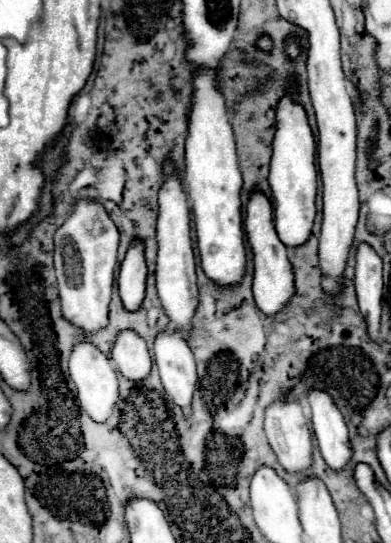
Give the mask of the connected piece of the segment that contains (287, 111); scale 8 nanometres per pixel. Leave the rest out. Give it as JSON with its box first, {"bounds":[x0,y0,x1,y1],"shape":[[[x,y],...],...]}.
{"bounds":[269,97,317,249],"shape":[[[283,97],[277,105],[277,131],[273,139],[273,159],[269,173],[269,187],[275,205],[275,231],[287,249],[305,245],[311,237],[315,221],[317,197],[317,169],[315,169],[315,139],[307,123],[303,107],[293,97]]]}

